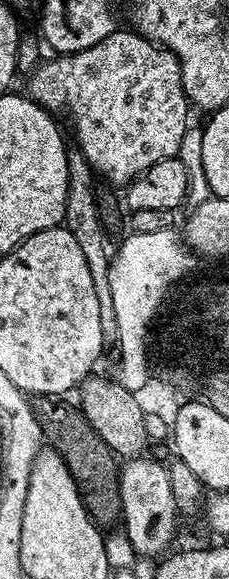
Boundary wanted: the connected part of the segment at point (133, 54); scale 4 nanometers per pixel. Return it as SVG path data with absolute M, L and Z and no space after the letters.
M117 30L106 37L102 42L98 42L98 46L90 46L90 50L82 50L81 52L69 52L67 54L57 55L56 60L45 59L35 72L31 73L32 80L26 88L27 95L31 96L37 104L48 109L53 114L60 114L65 108L68 116L72 119L72 132L76 135L74 144L80 148L82 154L85 155L86 162L91 166L92 171L97 177L103 178L113 186L127 186L132 183L136 177L141 176L143 172L150 166L154 166L163 160L171 160L179 154L179 147L182 143L183 135L189 128L190 119L188 119L188 108L190 109L190 101L188 95L184 93L182 86L182 70L178 58L170 49L156 43L155 40L148 40L145 36L140 35L135 30Z

